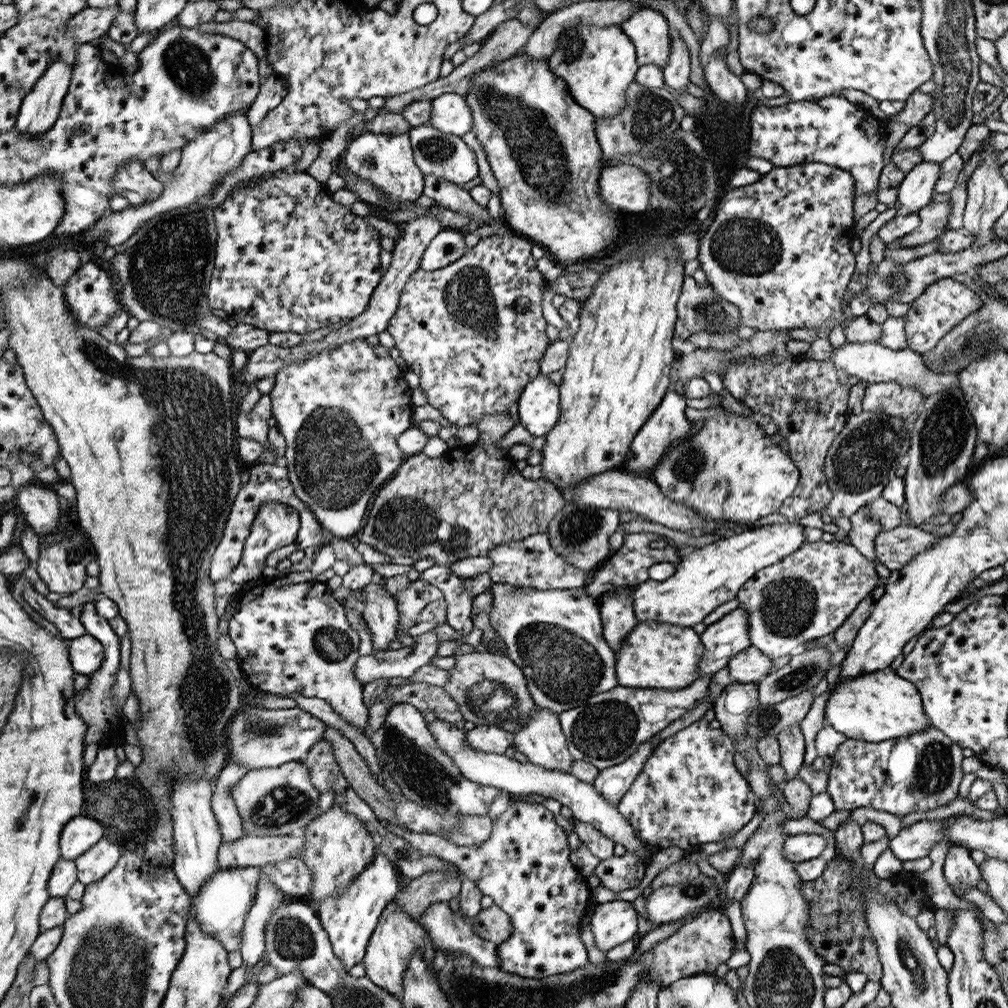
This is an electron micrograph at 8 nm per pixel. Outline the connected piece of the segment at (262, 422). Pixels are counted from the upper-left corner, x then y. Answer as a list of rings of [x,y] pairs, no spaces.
[[[268,394],[261,395],[258,402],[252,407],[252,412],[242,412],[238,414],[238,436],[251,438],[261,442],[264,446],[272,449],[268,442],[268,419],[272,418],[271,398]]]

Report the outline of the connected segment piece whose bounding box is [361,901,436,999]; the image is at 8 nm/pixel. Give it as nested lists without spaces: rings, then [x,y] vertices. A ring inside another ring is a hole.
[[[391,901],[381,914],[381,918],[367,944],[366,952],[361,962],[365,975],[374,984],[400,999],[403,995],[403,990],[405,990],[405,972],[409,968],[410,959],[413,958],[415,952],[419,952],[423,960],[431,962],[431,966],[434,966],[436,948],[430,935],[419,921],[410,917],[403,910],[399,910],[394,901]]]

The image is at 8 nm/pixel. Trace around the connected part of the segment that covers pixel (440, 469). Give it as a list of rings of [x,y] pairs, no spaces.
[[[508,413],[484,416],[477,424],[479,438],[484,445],[450,447],[438,458],[430,458],[422,452],[408,456],[394,478],[374,496],[374,502],[367,512],[366,526],[360,534],[360,542],[390,557],[431,559],[436,565],[449,566],[463,558],[488,557],[493,548],[511,540],[518,542],[534,534],[546,533],[549,522],[569,500],[551,482],[543,478],[532,480],[522,476],[514,467],[514,461],[508,451],[502,451],[496,446],[495,442],[518,423],[512,420]]]

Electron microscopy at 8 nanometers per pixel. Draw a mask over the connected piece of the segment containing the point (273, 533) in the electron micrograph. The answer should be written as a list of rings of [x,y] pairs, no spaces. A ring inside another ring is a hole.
[[[264,503],[258,510],[253,520],[252,530],[245,540],[244,551],[241,554],[241,562],[229,574],[228,579],[237,585],[244,586],[250,581],[256,581],[264,568],[266,556],[278,548],[285,547],[296,538],[300,526],[300,517],[295,508],[285,504]]]

